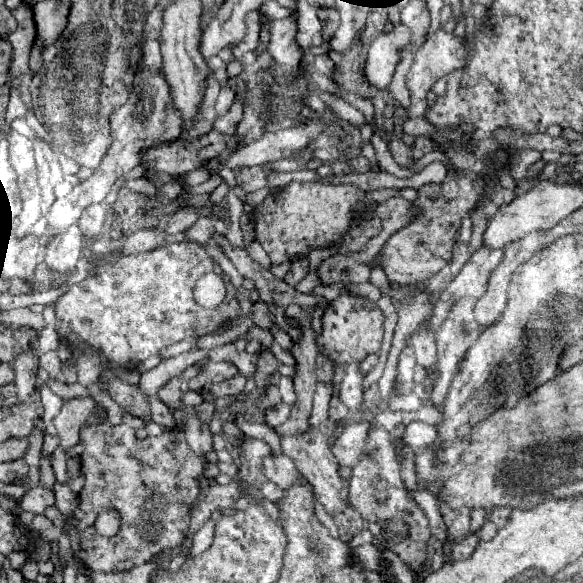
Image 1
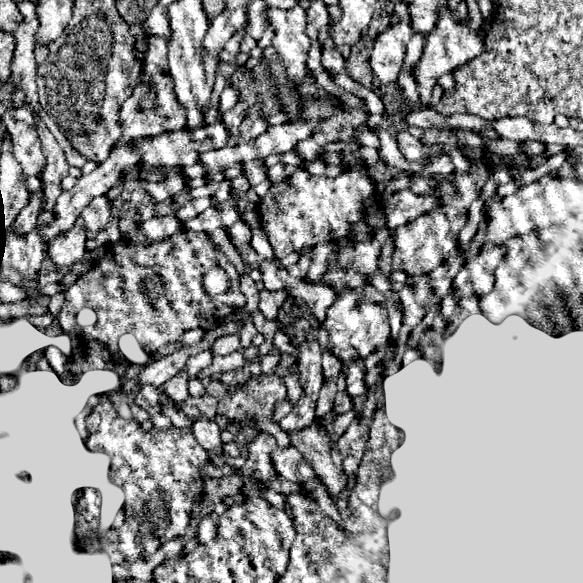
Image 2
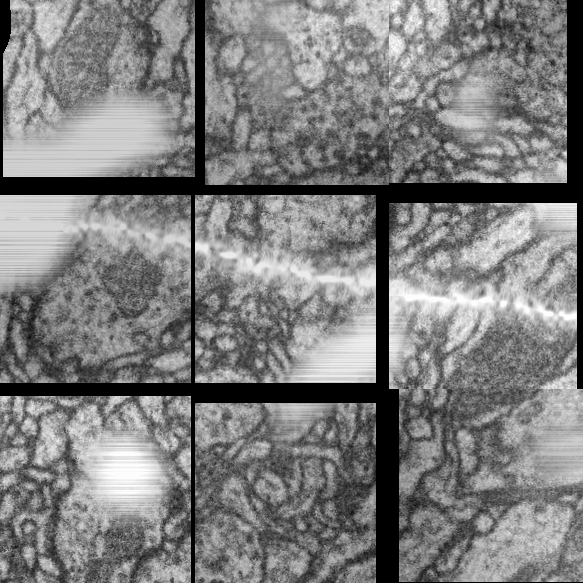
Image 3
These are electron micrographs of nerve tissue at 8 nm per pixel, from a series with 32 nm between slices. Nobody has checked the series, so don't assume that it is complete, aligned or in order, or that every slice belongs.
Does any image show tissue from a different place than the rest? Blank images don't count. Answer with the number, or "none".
none

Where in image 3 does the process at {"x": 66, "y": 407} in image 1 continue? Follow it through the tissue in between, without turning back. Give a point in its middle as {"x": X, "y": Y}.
{"x": 52, "y": 443}

